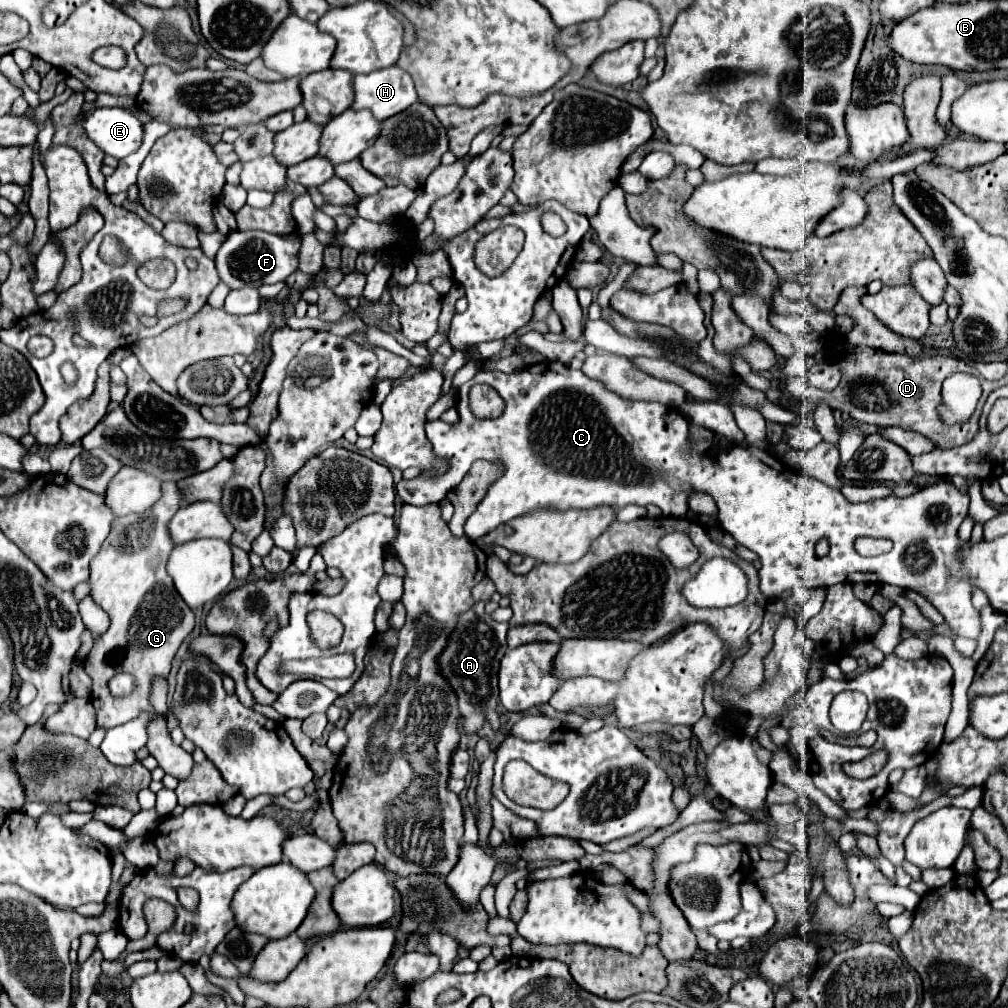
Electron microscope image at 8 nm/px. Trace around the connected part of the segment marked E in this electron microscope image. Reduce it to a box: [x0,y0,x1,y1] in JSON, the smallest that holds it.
[84,107,144,159]

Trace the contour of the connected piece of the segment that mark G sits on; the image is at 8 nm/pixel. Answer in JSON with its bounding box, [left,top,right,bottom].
[84,481,194,779]

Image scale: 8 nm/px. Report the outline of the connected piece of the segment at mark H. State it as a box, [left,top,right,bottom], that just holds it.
[354,65,418,121]

